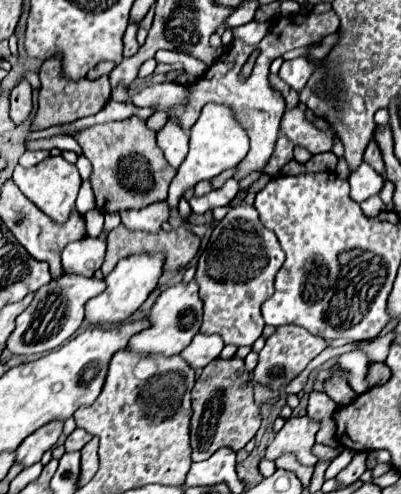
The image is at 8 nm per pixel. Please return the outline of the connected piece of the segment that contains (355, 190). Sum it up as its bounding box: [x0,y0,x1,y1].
[349,162,385,202]

